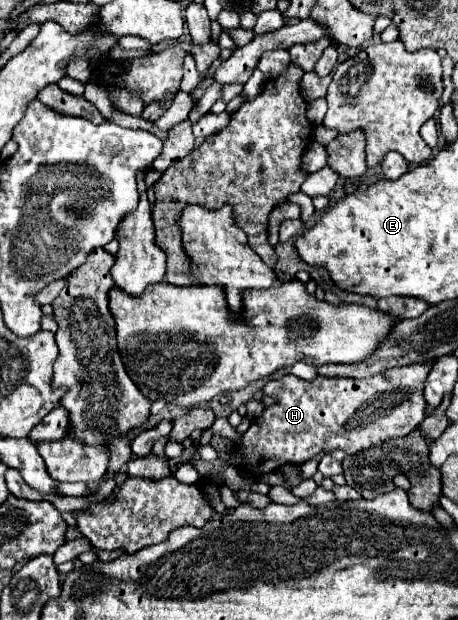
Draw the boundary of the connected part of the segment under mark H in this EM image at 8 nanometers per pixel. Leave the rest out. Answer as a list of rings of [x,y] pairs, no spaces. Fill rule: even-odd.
[[[436,360],[386,370],[366,380],[316,376],[308,382],[292,374],[268,380],[264,394],[276,398],[276,404],[264,408],[248,432],[242,434],[236,448],[244,454],[244,460],[234,456],[238,466],[260,476],[260,472],[266,474],[284,464],[310,460],[318,452],[344,450],[356,454],[386,440],[410,434],[426,416],[424,382],[434,362]]]

